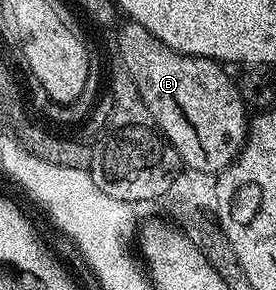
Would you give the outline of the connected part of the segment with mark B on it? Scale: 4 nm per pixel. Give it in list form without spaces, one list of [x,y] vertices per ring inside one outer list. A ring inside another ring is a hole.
[[[133,21],[127,22],[122,28],[125,32],[122,35],[122,50],[125,54],[120,59],[132,81],[136,81],[144,105],[148,105],[148,113],[152,113],[156,125],[162,130],[164,137],[168,137],[187,168],[217,176],[219,171],[223,171],[237,159],[246,144],[248,108],[240,97],[237,82],[233,78],[230,80],[230,75],[226,72],[229,70],[217,59],[180,53],[164,45],[164,41]]]

